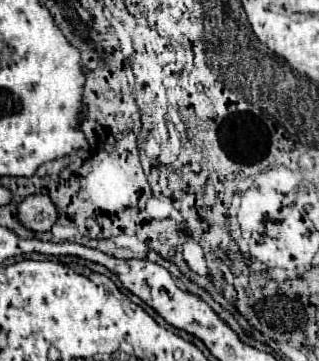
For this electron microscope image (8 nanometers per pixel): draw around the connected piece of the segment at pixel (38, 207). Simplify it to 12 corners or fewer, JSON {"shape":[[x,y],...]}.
{"shape":[[29,195],[19,219],[31,231],[49,231],[57,207],[49,195]]}

